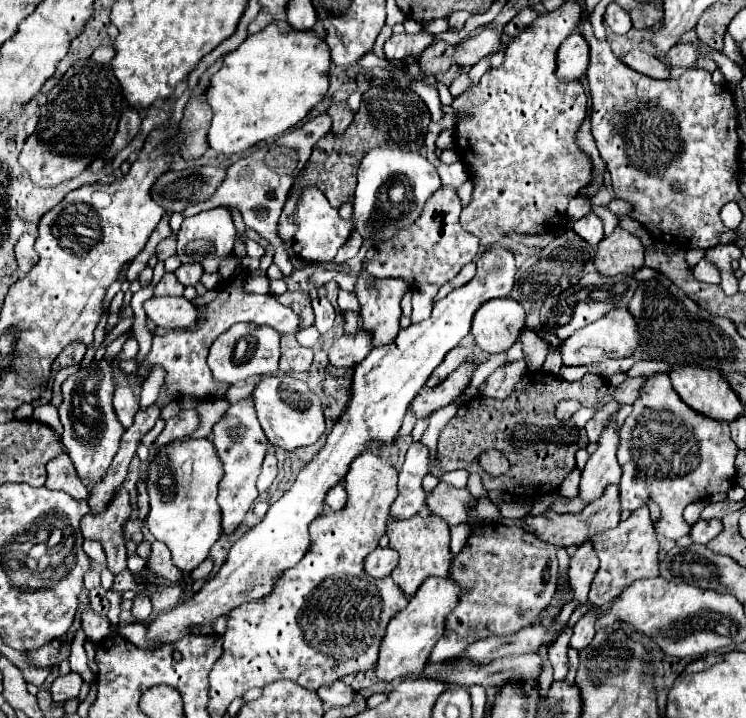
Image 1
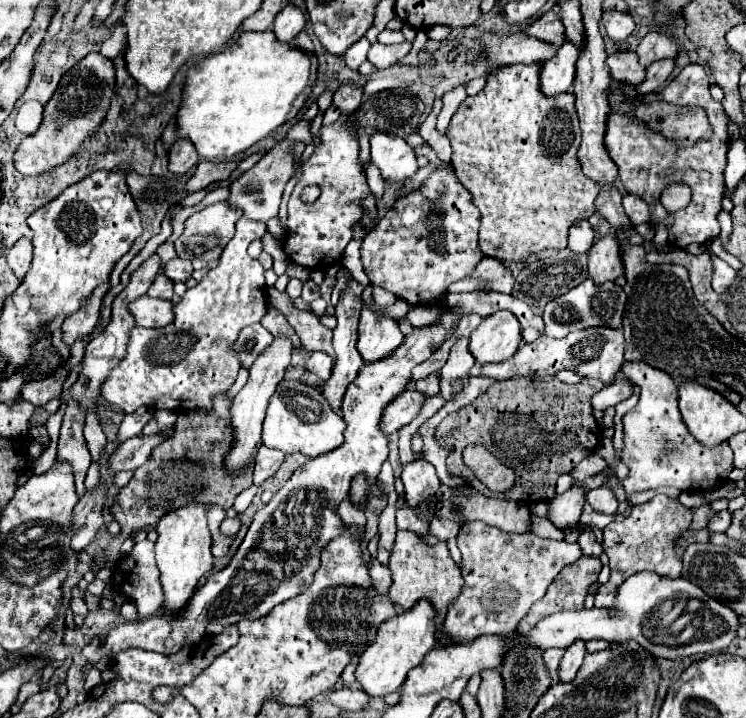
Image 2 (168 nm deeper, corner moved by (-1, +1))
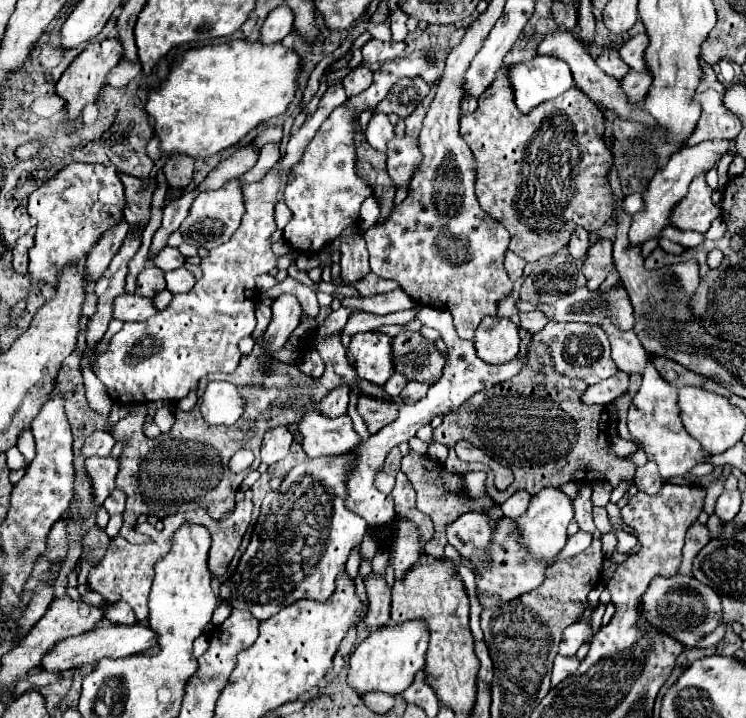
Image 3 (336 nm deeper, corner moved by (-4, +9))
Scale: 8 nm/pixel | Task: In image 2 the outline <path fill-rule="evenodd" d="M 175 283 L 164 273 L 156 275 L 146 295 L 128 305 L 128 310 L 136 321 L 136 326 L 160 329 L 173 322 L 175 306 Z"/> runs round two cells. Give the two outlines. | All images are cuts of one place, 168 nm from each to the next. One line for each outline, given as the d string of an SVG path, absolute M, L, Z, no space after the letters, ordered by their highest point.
M160 272L156 275L150 288L148 288L146 295L153 298L174 300L174 298L176 298L174 286L175 283L172 282L172 280L169 280L164 273Z
M141 296L128 305L136 326L160 329L173 322L174 300Z

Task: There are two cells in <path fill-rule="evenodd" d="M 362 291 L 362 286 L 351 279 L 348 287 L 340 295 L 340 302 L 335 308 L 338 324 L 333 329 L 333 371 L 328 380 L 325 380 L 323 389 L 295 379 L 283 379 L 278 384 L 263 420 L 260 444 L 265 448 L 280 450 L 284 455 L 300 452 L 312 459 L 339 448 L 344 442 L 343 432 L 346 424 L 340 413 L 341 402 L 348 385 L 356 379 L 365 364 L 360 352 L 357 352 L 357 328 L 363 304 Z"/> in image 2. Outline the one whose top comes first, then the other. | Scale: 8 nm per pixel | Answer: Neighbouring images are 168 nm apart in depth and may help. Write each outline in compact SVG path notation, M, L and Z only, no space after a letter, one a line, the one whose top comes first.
M351 279L348 287L340 295L340 302L335 308L335 316L338 322L333 329L335 357L332 375L328 377L328 380L325 380L326 384L323 384L323 396L329 402L329 407L336 413L341 411L341 402L348 385L356 379L363 364L365 364L364 360L361 359L360 352L357 352L357 328L363 304L362 291L362 286L356 280Z
M283 379L270 398L263 420L262 443L265 448L280 450L284 455L294 452L316 458L339 448L344 442L346 424L341 413L333 412L323 396L323 389L305 381Z

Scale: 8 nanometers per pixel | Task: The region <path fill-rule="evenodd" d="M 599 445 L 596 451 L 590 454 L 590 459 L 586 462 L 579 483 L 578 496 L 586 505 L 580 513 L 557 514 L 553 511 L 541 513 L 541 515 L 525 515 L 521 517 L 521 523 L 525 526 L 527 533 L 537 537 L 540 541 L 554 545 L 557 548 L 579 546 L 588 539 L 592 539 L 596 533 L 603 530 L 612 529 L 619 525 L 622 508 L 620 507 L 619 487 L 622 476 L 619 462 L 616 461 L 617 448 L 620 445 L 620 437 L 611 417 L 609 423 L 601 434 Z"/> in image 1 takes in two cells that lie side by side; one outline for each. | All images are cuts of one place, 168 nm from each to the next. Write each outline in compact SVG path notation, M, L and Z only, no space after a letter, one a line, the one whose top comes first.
M611 417L601 434L596 451L590 454L579 483L578 496L585 505L603 496L605 488L610 485L620 485L622 470L616 461L620 437Z
M615 485L606 487L602 497L587 504L582 510L575 515L558 515L553 511L547 511L541 513L541 515L525 515L521 517L521 523L525 526L527 533L557 548L566 548L570 545L579 546L583 542L587 542L588 539L592 539L592 536L595 536L596 533L601 533L603 530L612 529L619 525L622 511L619 487Z

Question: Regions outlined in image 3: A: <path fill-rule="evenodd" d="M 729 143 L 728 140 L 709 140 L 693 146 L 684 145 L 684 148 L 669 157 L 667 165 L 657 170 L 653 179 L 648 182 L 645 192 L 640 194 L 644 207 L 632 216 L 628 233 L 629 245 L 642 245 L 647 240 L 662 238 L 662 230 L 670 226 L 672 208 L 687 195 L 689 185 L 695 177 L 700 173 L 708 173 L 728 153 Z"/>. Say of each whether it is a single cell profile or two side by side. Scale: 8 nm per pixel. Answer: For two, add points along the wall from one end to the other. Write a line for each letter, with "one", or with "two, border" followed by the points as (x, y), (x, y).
A: one

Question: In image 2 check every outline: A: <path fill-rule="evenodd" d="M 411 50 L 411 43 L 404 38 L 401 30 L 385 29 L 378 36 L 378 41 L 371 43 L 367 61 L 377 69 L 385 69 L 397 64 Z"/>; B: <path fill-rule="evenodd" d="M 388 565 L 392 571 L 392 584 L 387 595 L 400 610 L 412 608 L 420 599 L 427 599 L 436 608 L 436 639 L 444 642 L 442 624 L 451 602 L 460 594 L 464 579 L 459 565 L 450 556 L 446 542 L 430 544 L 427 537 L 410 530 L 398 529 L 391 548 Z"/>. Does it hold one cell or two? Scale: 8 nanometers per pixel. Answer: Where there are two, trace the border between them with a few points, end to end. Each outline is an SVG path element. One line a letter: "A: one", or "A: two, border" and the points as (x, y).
A: two, border (378, 41), (382, 43), (407, 41)
B: one

